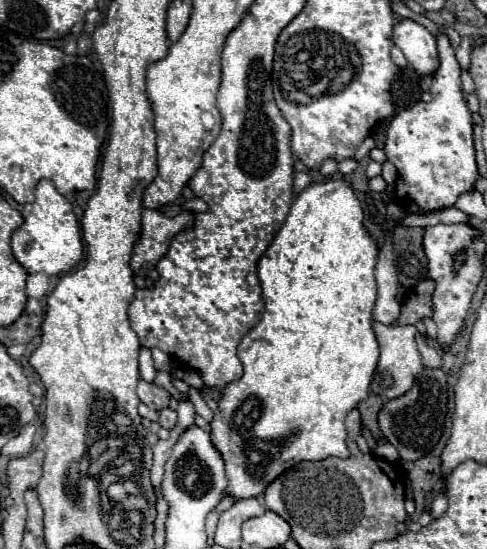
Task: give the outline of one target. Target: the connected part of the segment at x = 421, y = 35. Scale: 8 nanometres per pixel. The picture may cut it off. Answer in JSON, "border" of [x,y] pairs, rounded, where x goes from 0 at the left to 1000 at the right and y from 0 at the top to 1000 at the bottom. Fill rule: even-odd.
{"border":[[[823,35],[807,53],[807,78],[828,93],[840,118],[864,133],[889,133],[901,118],[893,67],[856,38]]]}

